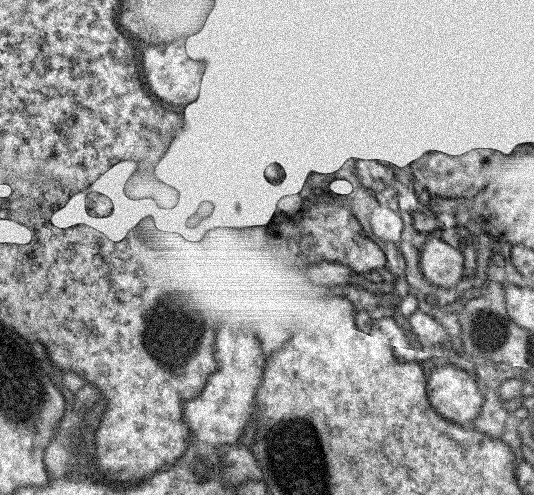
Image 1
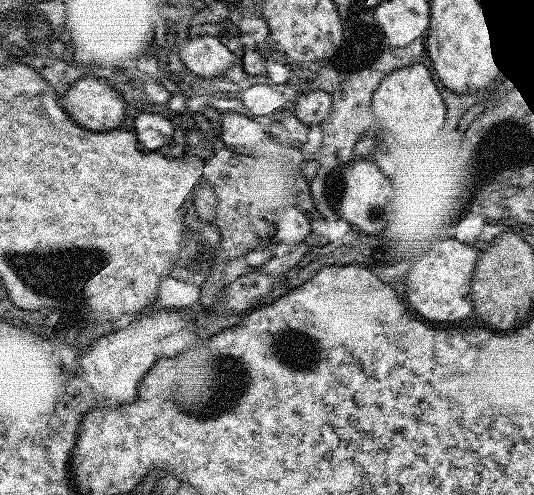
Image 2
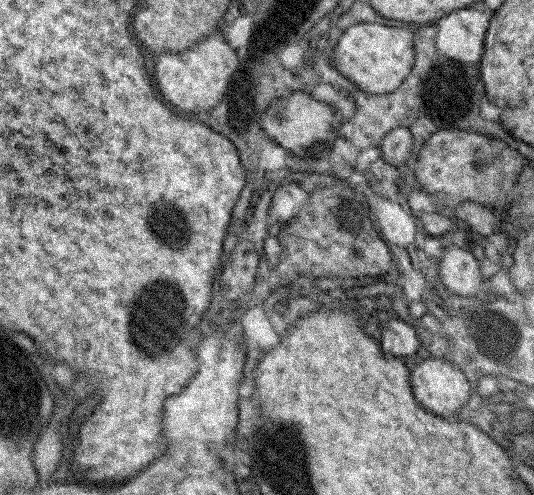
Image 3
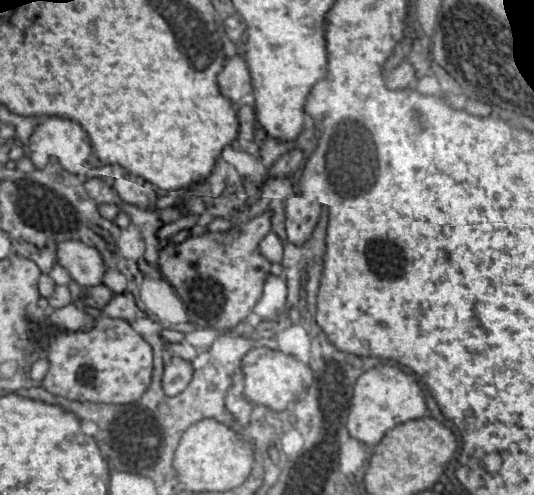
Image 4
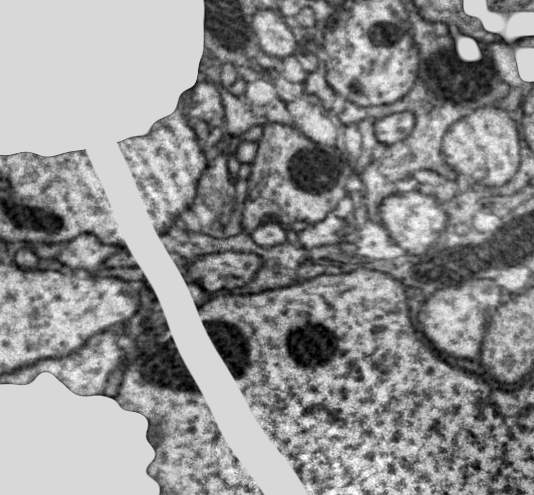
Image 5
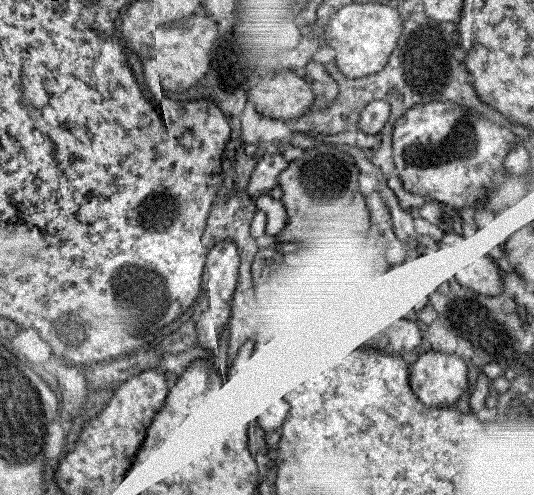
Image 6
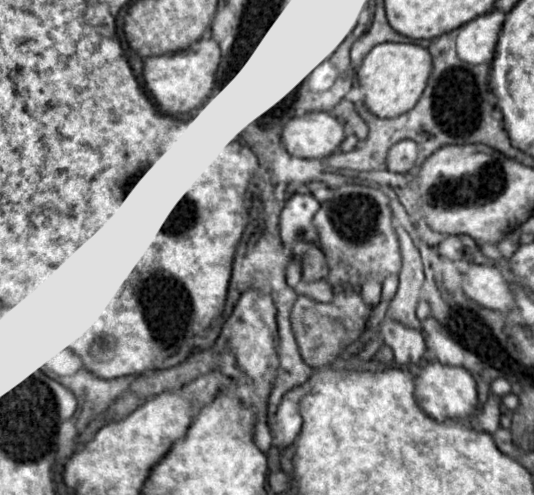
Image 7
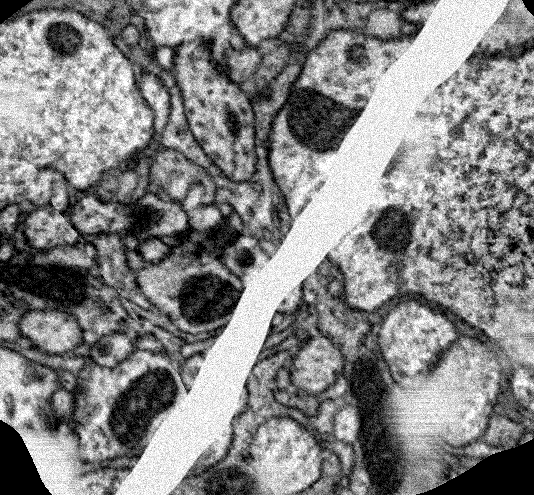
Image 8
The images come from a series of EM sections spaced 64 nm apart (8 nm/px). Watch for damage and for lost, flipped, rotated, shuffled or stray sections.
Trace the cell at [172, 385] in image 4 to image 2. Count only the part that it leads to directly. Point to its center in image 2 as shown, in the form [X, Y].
[314, 107]

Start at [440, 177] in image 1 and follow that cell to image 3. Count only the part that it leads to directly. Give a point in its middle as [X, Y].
[457, 166]

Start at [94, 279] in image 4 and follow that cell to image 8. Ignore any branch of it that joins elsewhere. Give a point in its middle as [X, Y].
[53, 332]

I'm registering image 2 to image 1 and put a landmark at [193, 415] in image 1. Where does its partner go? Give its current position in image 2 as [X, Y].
[120, 391]

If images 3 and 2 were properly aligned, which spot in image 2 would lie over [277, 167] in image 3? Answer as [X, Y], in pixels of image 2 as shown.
[329, 231]

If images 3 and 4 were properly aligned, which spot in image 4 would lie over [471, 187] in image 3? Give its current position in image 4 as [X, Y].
[92, 350]

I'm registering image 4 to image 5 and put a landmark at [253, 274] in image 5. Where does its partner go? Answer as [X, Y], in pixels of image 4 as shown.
[308, 223]

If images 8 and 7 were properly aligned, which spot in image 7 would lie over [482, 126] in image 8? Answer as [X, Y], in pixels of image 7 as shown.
[7, 223]

